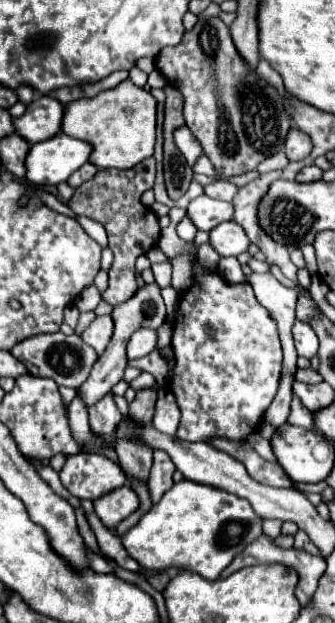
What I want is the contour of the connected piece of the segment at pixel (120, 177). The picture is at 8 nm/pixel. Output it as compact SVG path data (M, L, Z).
M147 158L129 170L99 170L97 176L83 182L69 200L69 208L77 216L93 218L107 230L108 247L113 252L114 260L109 270L109 288L103 292L103 300L111 306L127 302L137 292L139 286L135 282L135 262L155 244L155 238L159 240L157 216L139 200L145 190L153 188L153 182L155 158Z

